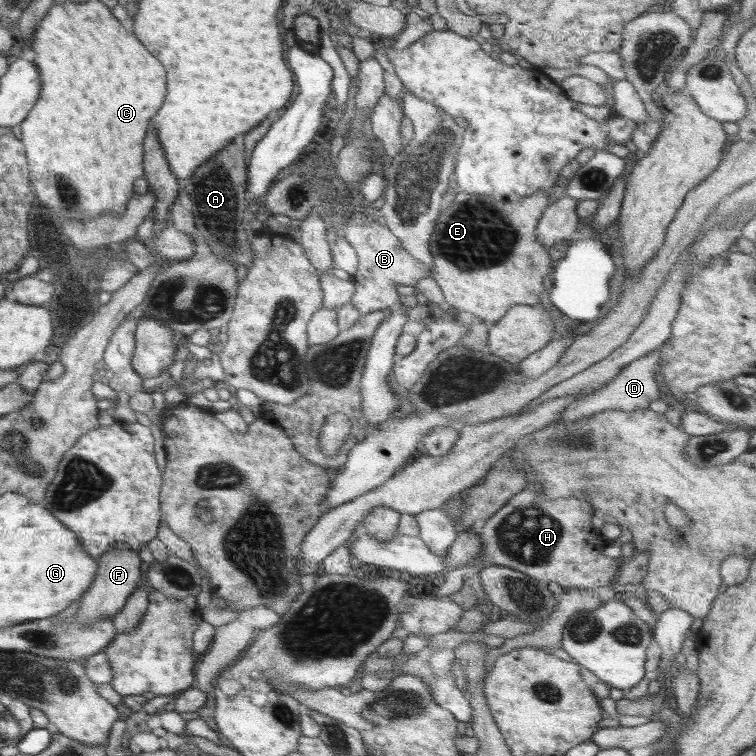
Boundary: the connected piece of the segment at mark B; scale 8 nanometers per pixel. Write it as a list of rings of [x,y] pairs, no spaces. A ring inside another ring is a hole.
[[[355,210],[354,220],[350,220],[346,224],[342,238],[352,245],[358,258],[358,269],[351,276],[355,293],[350,302],[362,315],[396,307],[399,304],[400,297],[400,294],[396,291],[396,285],[403,284],[417,287],[418,282],[424,282],[429,277],[429,272],[424,268],[424,264],[408,254],[396,235],[367,213]]]

